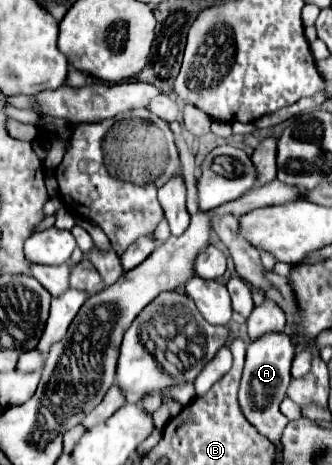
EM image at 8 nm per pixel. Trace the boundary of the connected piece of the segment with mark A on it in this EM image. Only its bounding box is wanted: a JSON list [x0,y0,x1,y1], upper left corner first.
[238,333,296,445]

